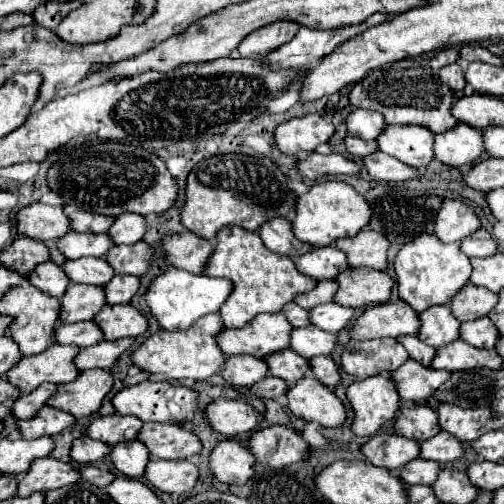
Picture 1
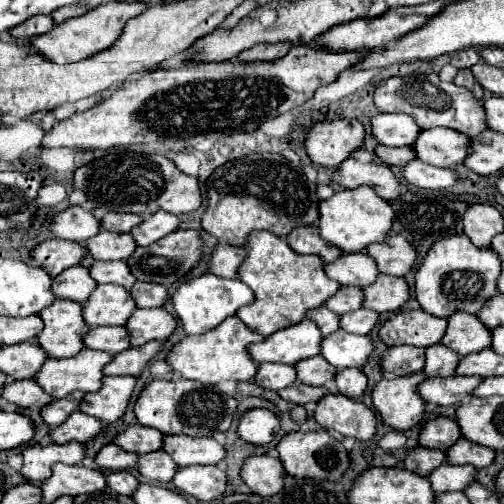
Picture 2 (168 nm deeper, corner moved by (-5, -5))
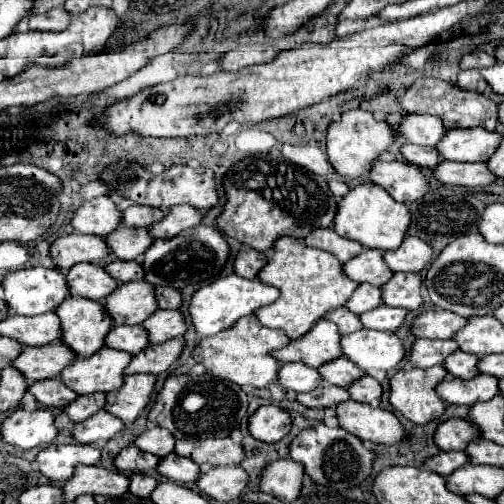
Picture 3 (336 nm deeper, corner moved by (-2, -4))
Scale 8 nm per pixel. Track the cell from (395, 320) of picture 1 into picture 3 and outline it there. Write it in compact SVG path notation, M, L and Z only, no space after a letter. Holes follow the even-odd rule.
M429 310L413 320L411 332L415 338L425 336L429 340L449 340L461 326L465 326L465 318L449 310Z

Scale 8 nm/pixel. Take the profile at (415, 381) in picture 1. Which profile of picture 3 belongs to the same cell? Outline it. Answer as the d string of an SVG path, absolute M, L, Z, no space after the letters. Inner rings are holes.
M477 374L475 378L469 380L459 380L459 378L445 378L437 386L437 396L445 398L447 404L465 404L471 406L473 402L479 400L489 400L493 394L497 394L497 378L487 376L487 374Z

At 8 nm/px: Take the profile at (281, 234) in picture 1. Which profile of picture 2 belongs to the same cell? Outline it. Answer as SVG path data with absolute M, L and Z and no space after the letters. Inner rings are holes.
M296 227L288 235L288 245L296 253L304 253L304 255L320 253L326 263L332 263L334 259L344 255L344 251L340 251L340 247L332 247L330 243L324 243L324 239L320 239L318 227Z

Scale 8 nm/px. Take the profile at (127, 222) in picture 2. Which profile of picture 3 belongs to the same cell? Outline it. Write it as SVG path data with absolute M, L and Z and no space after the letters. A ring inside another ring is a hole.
M133 204L133 206L129 206L129 208L123 210L121 224L127 226L127 228L143 228L143 226L147 228L153 222L161 220L163 216L165 216L165 210L161 210L161 208L149 208L149 206L137 206L137 204Z

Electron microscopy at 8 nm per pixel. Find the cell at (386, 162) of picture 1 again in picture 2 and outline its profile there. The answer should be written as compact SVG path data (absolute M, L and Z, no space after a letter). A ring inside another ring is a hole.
M414 159L404 167L404 177L408 183L422 189L446 189L460 181L454 169L432 167L428 163L422 163L420 159Z

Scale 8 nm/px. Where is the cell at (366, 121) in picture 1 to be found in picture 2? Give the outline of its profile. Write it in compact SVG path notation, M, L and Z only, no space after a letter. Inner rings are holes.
M380 113L372 119L372 135L382 145L392 147L404 147L416 141L416 135L422 129L418 127L416 119L412 115L400 115L400 113Z

